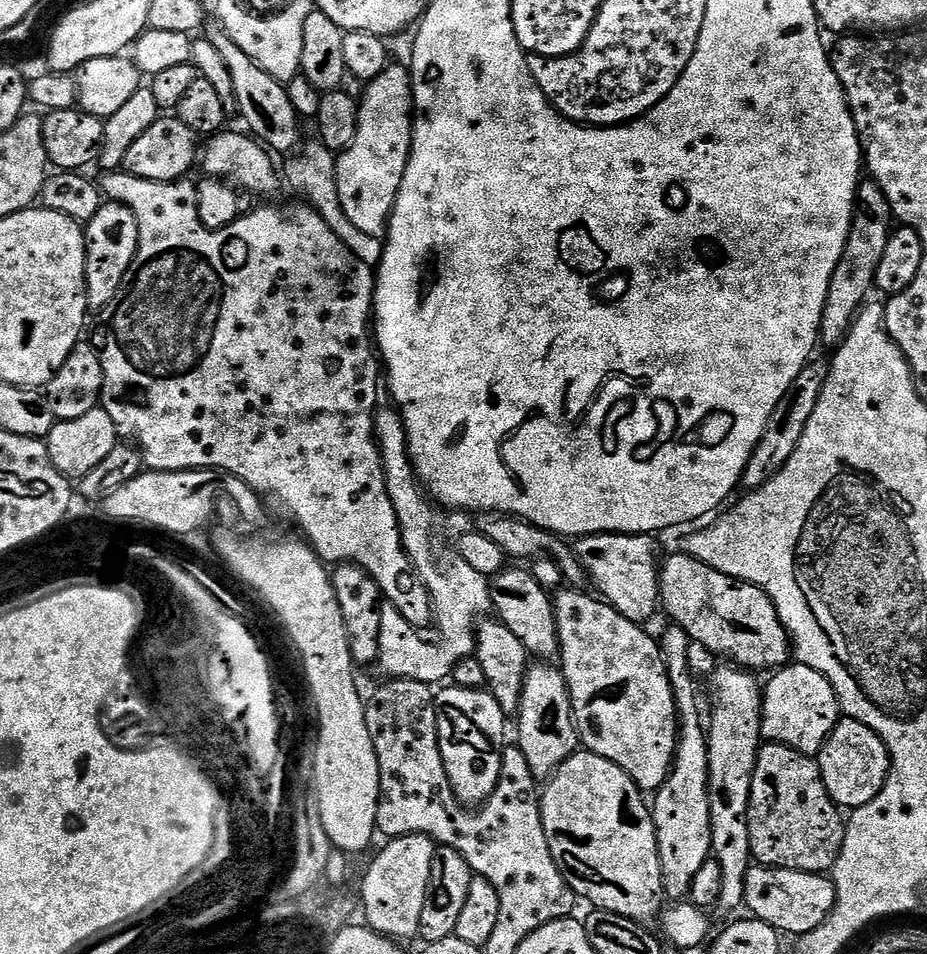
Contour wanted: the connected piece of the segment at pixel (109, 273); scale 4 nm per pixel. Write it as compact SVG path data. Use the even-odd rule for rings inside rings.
M101 203L98 214L90 218L84 228L86 242L86 295L89 309L107 309L115 301L118 290L130 270L140 245L140 223L124 204Z

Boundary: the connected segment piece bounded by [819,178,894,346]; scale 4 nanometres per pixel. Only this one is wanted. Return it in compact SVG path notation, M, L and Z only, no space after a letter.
M868 178L860 185L856 216L852 219L850 234L846 238L846 250L838 266L834 266L834 278L830 278L830 290L826 294L826 306L822 310L819 343L836 346L848 335L853 320L861 308L865 307L867 298L874 292L878 262L882 262L882 253L886 251L886 242L894 231L894 217L886 194L882 194L876 181Z

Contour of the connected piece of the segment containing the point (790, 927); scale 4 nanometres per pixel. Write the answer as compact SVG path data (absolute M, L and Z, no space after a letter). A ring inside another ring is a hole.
M756 864L746 874L744 908L755 919L766 922L785 937L811 936L826 922L836 905L836 887L827 876L818 872L767 868Z

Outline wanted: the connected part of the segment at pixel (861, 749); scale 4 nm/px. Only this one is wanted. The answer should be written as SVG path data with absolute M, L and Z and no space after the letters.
M841 718L836 723L836 729L829 734L828 741L824 743L823 750L818 754L818 763L820 776L824 779L824 785L830 798L844 810L855 810L869 804L882 790L890 771L888 748L882 742L882 738L878 738L878 734L874 734L874 730L870 730L870 726L862 726L862 722L847 718Z

